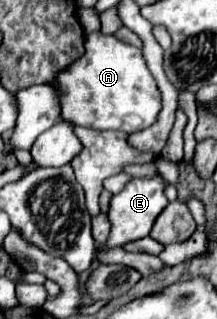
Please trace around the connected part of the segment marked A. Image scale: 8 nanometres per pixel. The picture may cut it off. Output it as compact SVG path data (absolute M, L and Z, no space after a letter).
M101 30L87 36L83 58L63 70L55 84L61 90L61 118L77 126L131 134L153 126L161 112L161 92L145 64L141 48L101 34Z

